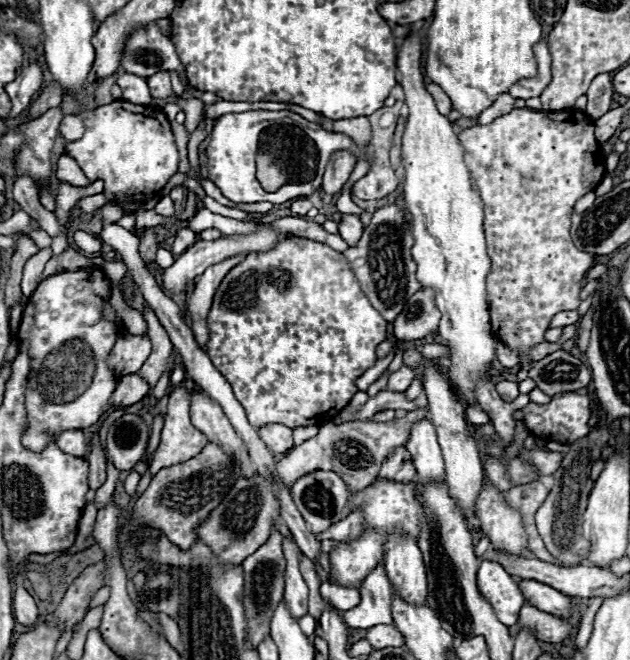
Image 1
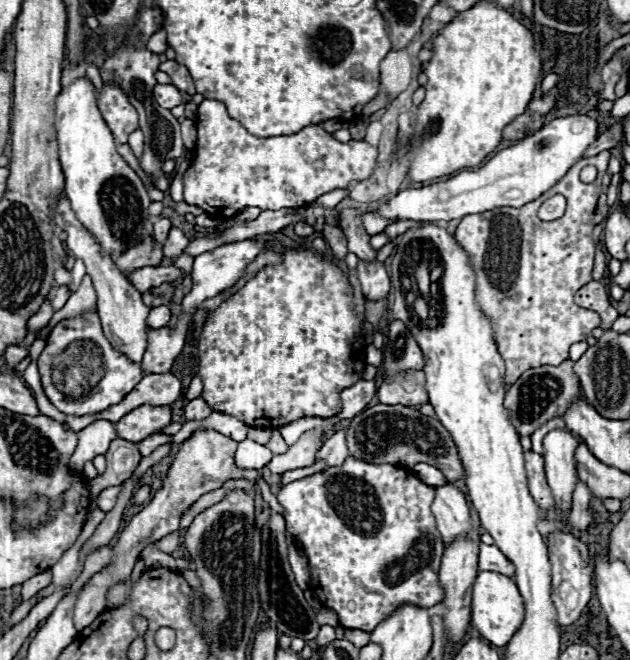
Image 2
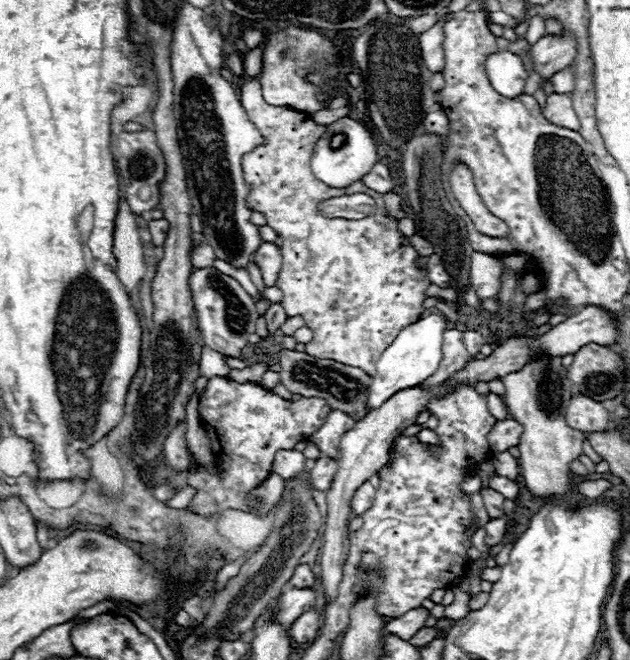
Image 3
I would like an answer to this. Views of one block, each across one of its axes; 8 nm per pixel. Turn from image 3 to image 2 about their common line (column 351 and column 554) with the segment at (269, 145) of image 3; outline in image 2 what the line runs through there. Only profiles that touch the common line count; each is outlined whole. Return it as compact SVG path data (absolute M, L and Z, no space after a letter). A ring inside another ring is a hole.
M608 150L592 158L582 158L578 166L572 166L570 172L538 200L522 208L496 208L464 216L454 232L458 244L472 260L476 272L476 300L482 312L492 318L498 352L506 362L504 380L508 384L514 384L520 374L530 368L562 364L568 358L570 346L588 340L592 330L600 326L600 316L576 306L574 294L592 280L596 250L592 240L592 216L602 192L602 174L608 168L608 160ZM584 166L598 168L598 178L592 184L580 180ZM554 194L566 196L566 214L558 220L542 222L538 208Z

